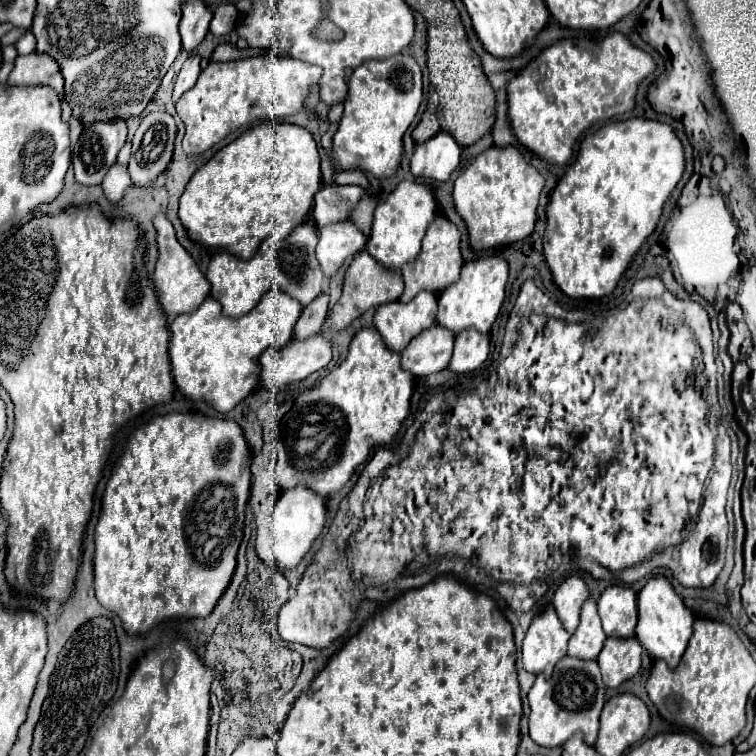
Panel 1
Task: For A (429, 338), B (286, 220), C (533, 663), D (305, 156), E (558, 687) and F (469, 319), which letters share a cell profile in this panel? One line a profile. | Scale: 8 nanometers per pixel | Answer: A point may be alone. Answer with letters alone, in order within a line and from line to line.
A
B D
C
E
F

